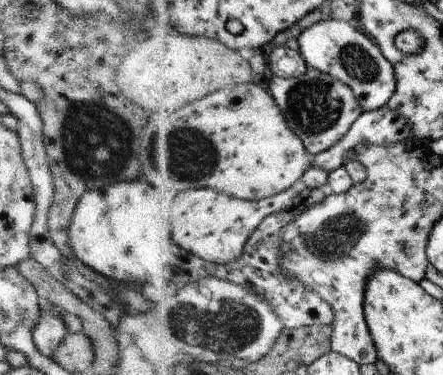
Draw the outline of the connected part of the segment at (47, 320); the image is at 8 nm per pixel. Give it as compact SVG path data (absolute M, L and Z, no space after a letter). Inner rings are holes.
M43 311L33 329L32 338L39 353L51 358L67 334L67 325L59 313Z

